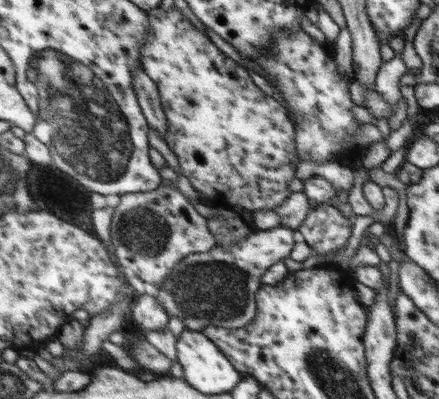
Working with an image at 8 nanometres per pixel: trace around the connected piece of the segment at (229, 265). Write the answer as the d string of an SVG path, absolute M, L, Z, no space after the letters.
M278 226L274 229L259 230L235 246L218 246L211 252L193 254L177 266L169 280L165 281L160 288L157 286L157 297L171 316L177 316L185 323L186 329L204 331L210 326L243 328L250 325L258 316L258 292L265 285L264 276L272 266L285 258L292 257L297 245L293 229Z

